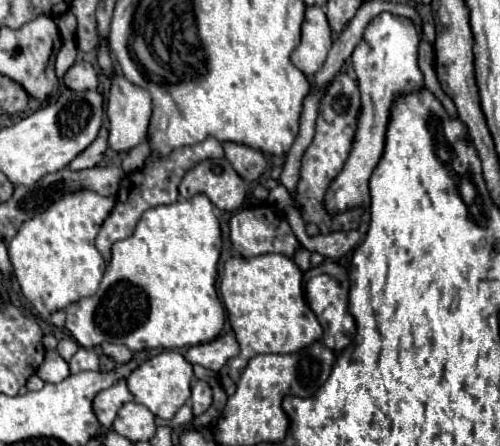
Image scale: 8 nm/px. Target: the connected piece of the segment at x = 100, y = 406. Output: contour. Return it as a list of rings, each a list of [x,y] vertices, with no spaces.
[[[119,382],[103,392],[99,392],[93,400],[93,410],[95,410],[95,416],[99,418],[99,422],[109,430],[119,408],[127,402],[133,400],[133,394],[127,390],[127,384],[125,382]]]

